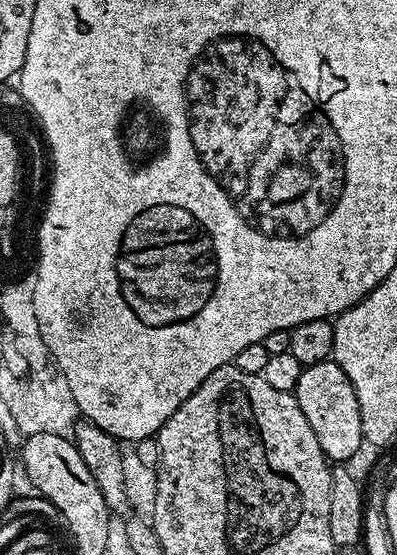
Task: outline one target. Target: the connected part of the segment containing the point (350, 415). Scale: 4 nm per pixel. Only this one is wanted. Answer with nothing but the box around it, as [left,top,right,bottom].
[293,361,364,465]

